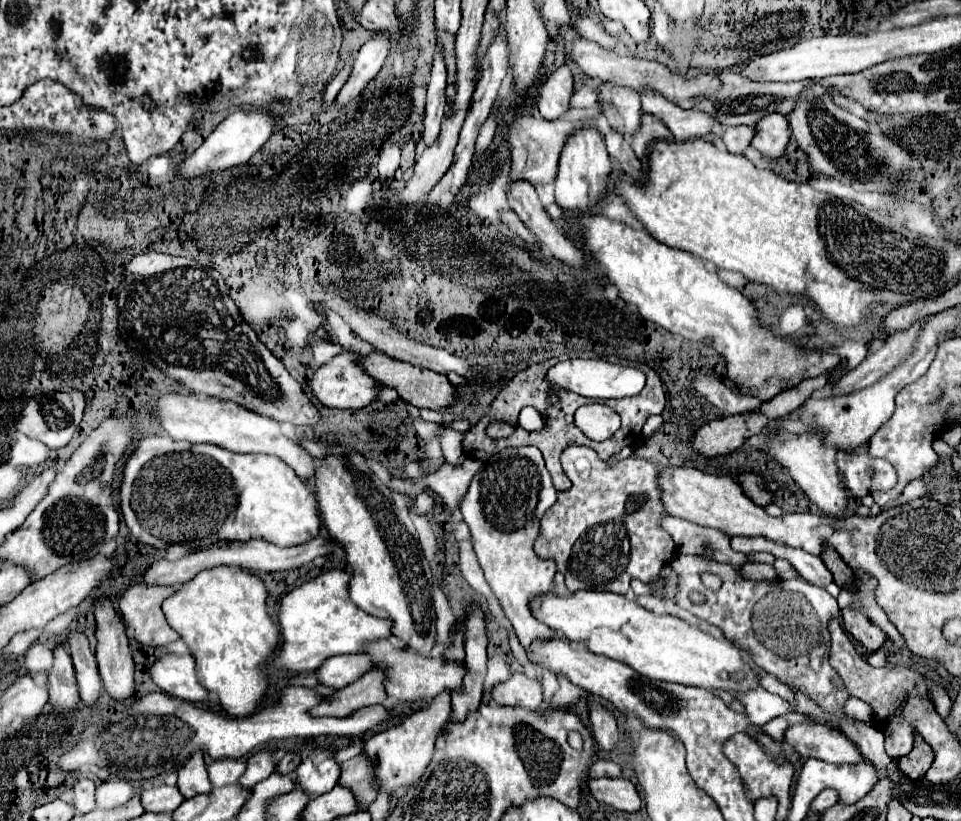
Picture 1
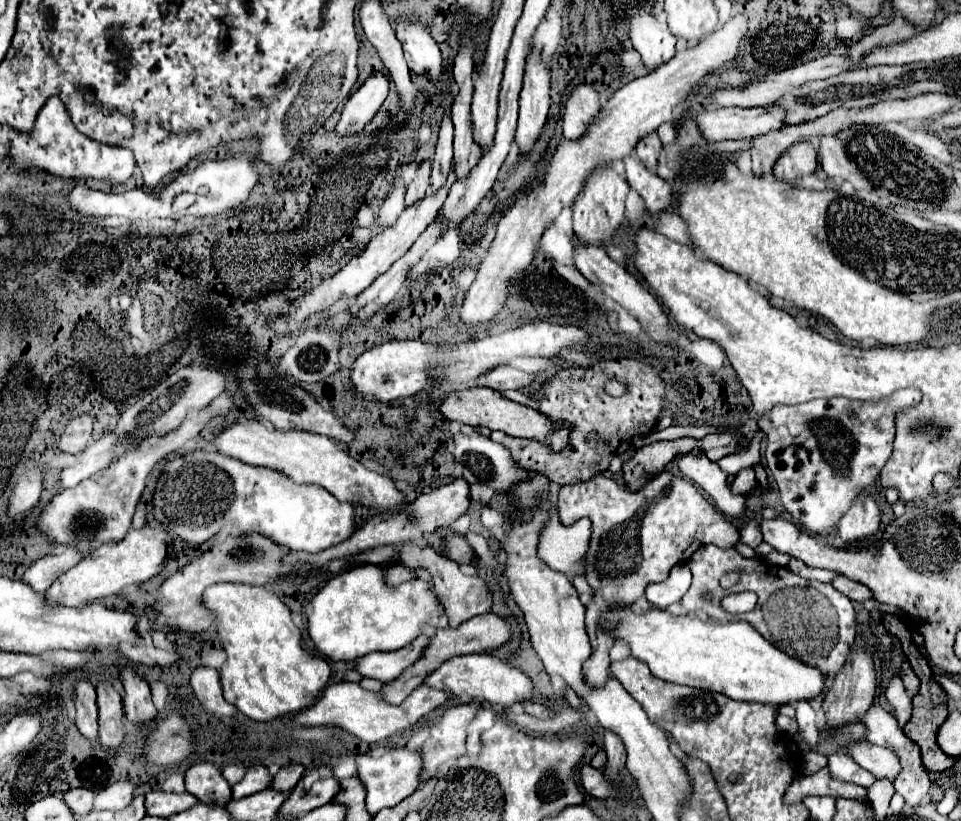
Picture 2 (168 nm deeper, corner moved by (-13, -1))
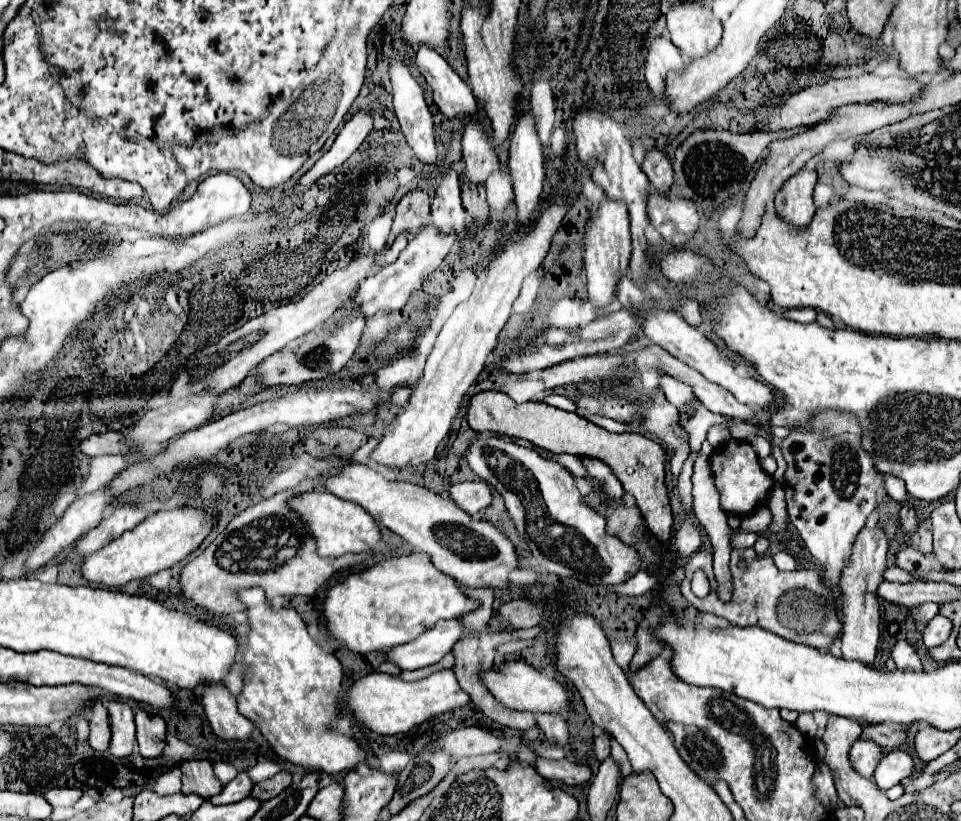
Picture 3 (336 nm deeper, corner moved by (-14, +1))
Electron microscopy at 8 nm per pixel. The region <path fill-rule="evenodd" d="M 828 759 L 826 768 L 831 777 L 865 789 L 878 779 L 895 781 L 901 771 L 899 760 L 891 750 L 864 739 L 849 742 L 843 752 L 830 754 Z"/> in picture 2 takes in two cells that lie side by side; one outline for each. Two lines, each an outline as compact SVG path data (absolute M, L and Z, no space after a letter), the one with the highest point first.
M868 740L849 742L843 752L861 768L871 772L877 779L895 781L895 777L900 774L901 767L895 754L887 748L871 744Z
M844 752L833 753L828 756L826 768L831 777L843 783L851 783L868 789L878 780L871 772L857 765L851 757Z

